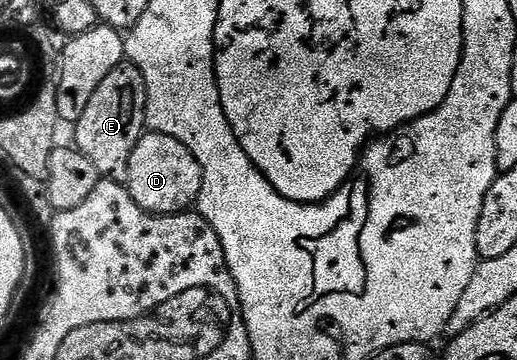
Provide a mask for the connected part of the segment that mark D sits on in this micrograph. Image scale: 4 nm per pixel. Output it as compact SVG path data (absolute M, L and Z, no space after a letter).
M147 130L129 158L129 178L125 186L130 190L133 202L137 202L137 206L146 212L173 214L188 211L198 201L202 181L197 158L193 158L191 151L177 142L177 138Z

